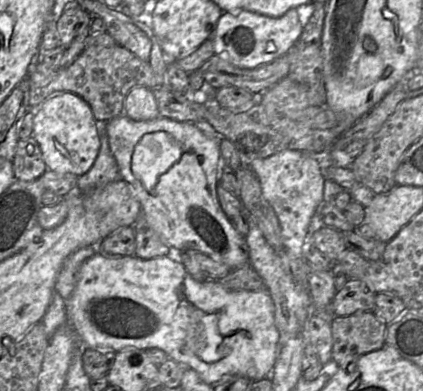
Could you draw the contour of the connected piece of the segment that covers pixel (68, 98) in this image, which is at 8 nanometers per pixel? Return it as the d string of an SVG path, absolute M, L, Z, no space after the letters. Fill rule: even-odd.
M54 92L33 113L32 137L37 141L48 170L60 174L85 174L99 152L98 121L88 103L71 92Z

